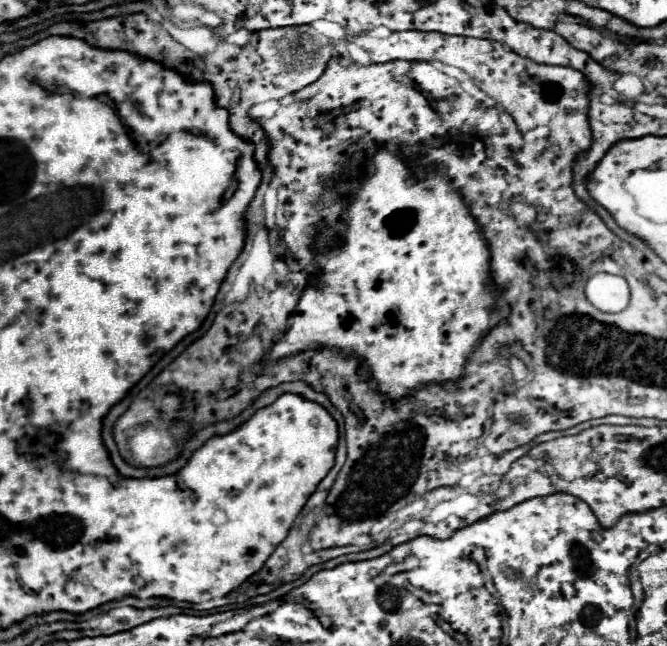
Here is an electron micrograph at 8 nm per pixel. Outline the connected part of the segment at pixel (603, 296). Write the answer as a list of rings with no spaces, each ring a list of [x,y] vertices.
[[[596,274],[586,282],[586,298],[602,312],[620,312],[628,306],[628,284],[620,276]]]

